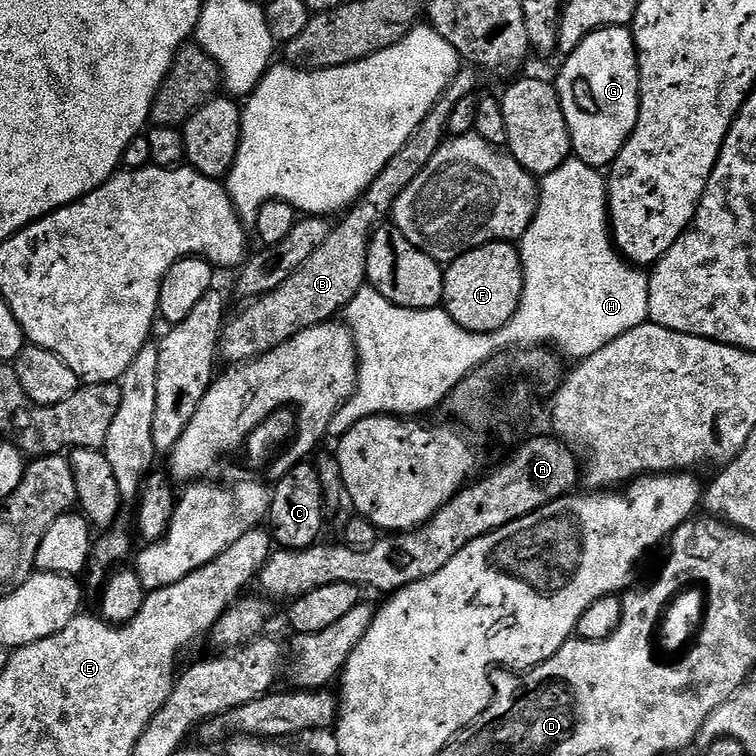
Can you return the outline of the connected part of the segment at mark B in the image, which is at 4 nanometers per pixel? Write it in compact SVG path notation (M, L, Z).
M468 66L461 67L458 75L444 92L442 99L433 106L430 114L426 114L426 118L422 118L418 130L414 130L414 134L410 134L406 146L402 146L402 150L398 150L398 154L394 154L394 158L390 158L390 162L386 162L386 166L376 175L372 185L361 194L360 199L351 208L339 217L339 220L341 219L340 225L337 223L333 227L332 233L326 238L326 242L322 242L322 246L318 246L318 250L314 250L314 254L310 254L310 258L306 258L304 265L294 274L290 274L290 278L286 278L286 282L282 282L282 286L278 286L278 290L274 290L265 296L256 297L247 305L248 309L241 316L236 316L233 320L231 317L225 323L218 352L223 359L225 356L229 360L227 362L229 365L239 366L247 361L256 360L262 354L282 346L302 330L313 328L316 324L329 323L335 317L332 315L335 312L336 315L343 313L354 298L354 294L358 294L358 290L365 287L368 275L366 258L368 257L368 244L372 240L372 234L391 217L392 207L398 202L402 190L406 190L406 186L410 186L410 182L414 182L414 178L418 178L418 174L422 174L422 170L426 170L426 162L430 162L430 158L434 158L436 151L444 144L450 114L453 112L454 106L458 102L462 102L462 98L471 96L477 91L475 89L476 76L471 70L473 71Z

